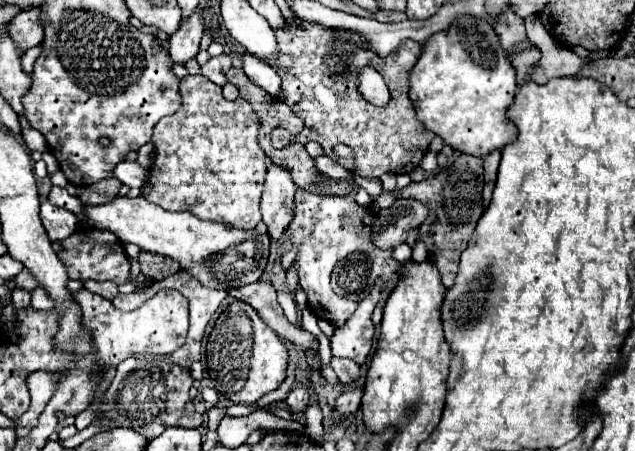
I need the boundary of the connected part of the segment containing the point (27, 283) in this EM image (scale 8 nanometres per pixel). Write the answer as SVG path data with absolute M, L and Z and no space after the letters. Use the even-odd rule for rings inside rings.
M22 270L18 276L16 276L16 288L22 288L22 290L28 290L32 292L36 288L36 280L32 278L32 274L28 274L26 270Z

